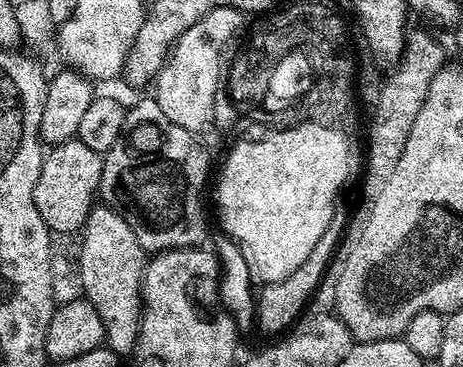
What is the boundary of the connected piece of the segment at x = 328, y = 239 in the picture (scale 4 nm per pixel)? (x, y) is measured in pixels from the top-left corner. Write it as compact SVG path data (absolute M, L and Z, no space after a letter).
M342 205L335 206L333 219L328 225L327 231L324 231L324 235L320 237L316 246L313 247L311 254L308 258L304 259L300 267L296 269L292 274L288 275L288 278L275 282L267 282L257 294L255 300L255 322L257 328L259 327L266 333L278 333L274 335L283 334L298 317L303 313L309 304L309 300L313 297L315 289L317 289L319 283L322 281L322 277L326 271L327 265L330 264L330 260L333 257L335 249L337 249L339 241L345 234L345 228L349 220L349 212L342 208Z

